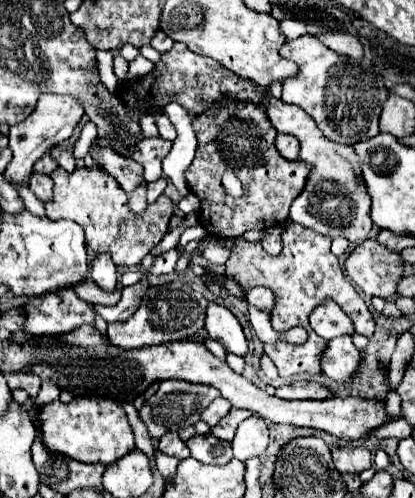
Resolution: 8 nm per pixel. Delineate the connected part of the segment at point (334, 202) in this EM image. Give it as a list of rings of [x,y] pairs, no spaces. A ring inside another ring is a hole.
[[[268,97],[266,115],[278,133],[294,135],[300,141],[300,161],[312,167],[302,193],[290,207],[290,219],[330,239],[344,237],[350,243],[362,243],[368,239],[372,229],[370,195],[366,191],[360,161],[354,149],[350,145],[336,145],[334,141],[328,141],[320,129],[316,129],[312,117],[296,105],[284,105],[284,101]]]

